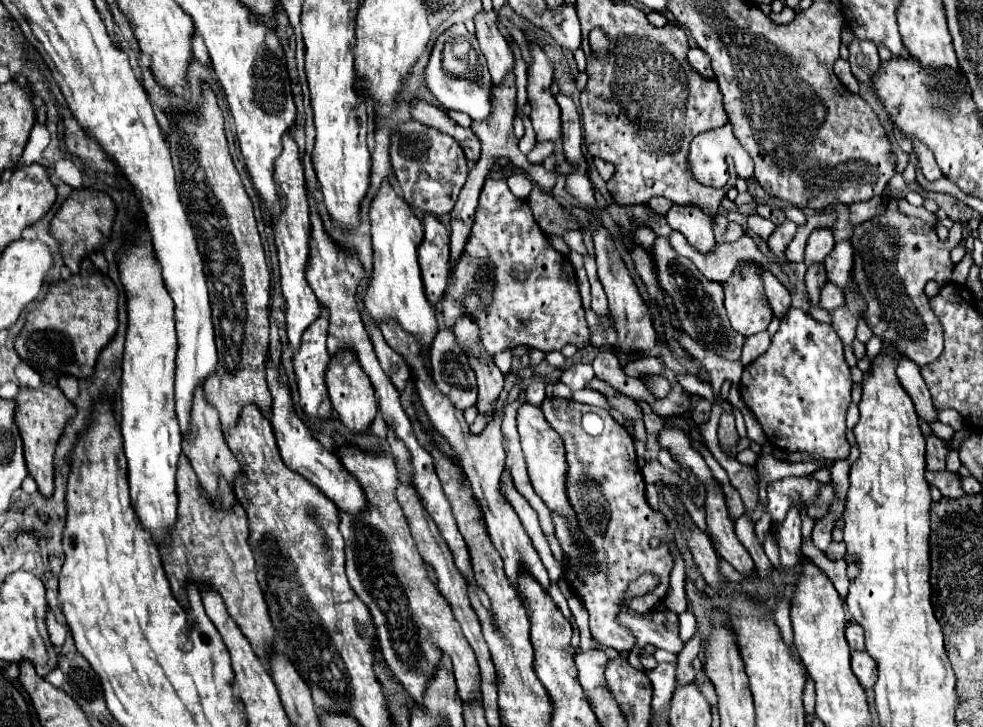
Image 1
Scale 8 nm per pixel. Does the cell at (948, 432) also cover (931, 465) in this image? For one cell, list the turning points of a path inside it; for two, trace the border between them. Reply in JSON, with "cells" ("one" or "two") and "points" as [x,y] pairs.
{"cells":"two","points":[[929,424],[929,426],[932,428],[932,431],[941,440],[943,440],[943,442],[947,444]]}

